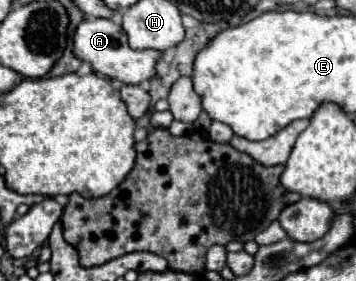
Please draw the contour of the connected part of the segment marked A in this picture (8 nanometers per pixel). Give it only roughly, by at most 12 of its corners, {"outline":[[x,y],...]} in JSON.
{"outline":[[84,18],[72,54],[124,84],[156,76],[158,50],[132,50],[110,18]]}

